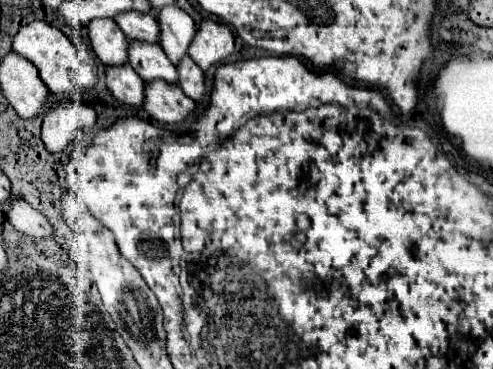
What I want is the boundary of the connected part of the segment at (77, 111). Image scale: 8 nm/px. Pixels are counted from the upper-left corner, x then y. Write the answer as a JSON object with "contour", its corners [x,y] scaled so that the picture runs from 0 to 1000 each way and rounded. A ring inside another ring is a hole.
{"contour":[[[122,274],[89,312],[85,382],[97,415],[126,415],[195,339],[195,306],[166,274]]]}

